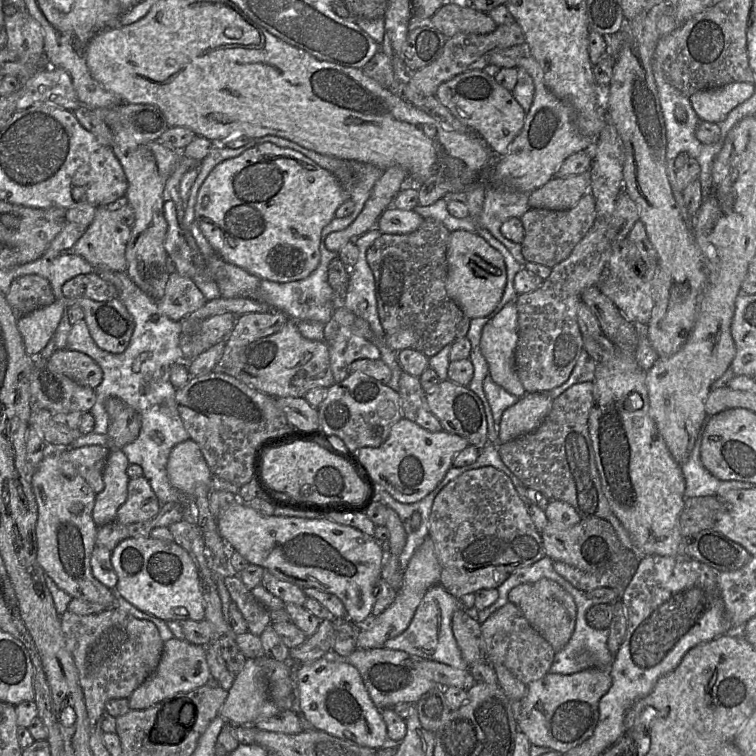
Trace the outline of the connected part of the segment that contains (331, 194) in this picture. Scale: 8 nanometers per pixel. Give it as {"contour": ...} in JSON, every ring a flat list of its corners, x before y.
{"contour":[[266,142,212,169,198,191,195,221,225,262,260,279,286,283,305,279,317,268,322,230,347,198,333,173,298,151]]}

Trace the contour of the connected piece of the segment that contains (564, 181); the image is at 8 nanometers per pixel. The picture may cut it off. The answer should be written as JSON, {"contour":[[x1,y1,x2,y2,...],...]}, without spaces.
{"contour":[[589,171,568,177,554,176,540,188,530,193,530,208,568,210,589,192]]}

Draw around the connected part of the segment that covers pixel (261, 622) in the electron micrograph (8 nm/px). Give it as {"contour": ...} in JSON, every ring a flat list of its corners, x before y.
{"contour":[[226,573,224,583,231,600,237,605,247,623,248,632,260,636,272,623,269,612,258,603,236,573]]}

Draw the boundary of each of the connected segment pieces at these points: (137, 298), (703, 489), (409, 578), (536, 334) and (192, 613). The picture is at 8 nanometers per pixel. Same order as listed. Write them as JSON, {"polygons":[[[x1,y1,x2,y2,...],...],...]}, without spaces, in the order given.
{"polygons":[[[96,271,96,273,116,287,118,298,134,320,134,331,125,351,111,353,101,349,95,343,84,318,71,327,67,348,88,355,103,371,103,380,95,388,96,402,90,410,95,418,94,432,99,434,108,432,109,416,104,406,106,399,118,397,133,407,140,413,142,424,137,439,122,448,129,463,142,467,143,476,149,481,161,505,168,502,190,504,193,497,173,487,166,472,172,448,189,438,177,409,176,388,170,382,171,366,182,361,182,351,179,345,181,322,173,321,163,314,158,303,145,294,127,273,108,271]],[[709,416,703,420,699,429,694,447,685,462,680,464,685,479,685,498,700,496,721,497,729,490,739,490,755,487,748,482,736,480,720,480,707,471,700,461,701,430,705,422,708,423]],[[427,536,412,555,403,574,403,581,394,602,379,616,371,617,365,624,357,624,361,629,356,641,357,649,383,648,384,643,405,631,427,590,439,584,441,566,437,560,433,541]],[[622,191,616,199,613,214,608,218,596,219,570,256,552,267,551,274,538,289,519,294,515,299,518,311,515,366,527,393,549,392,569,378,583,349,583,338,577,321,582,293,599,284,613,246,628,237,638,220,636,203]],[[151,536,128,538,112,550,110,559,118,578,115,590,140,611,165,622,205,619,199,572,187,551,175,542]]]}

